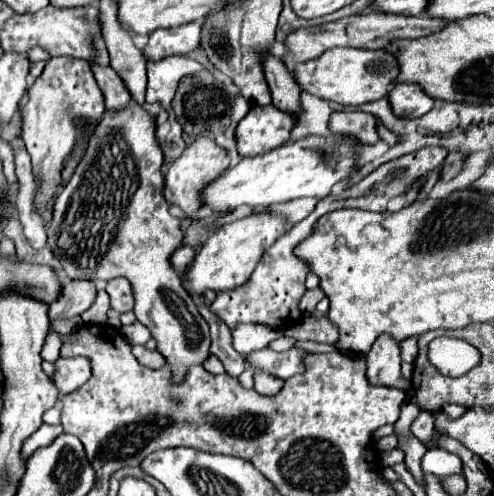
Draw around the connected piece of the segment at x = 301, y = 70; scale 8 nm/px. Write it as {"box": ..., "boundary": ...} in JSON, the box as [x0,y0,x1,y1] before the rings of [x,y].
{"box":[294,48,398,106],"boundary":[[[334,48],[322,54],[322,58],[302,62],[294,68],[296,82],[302,90],[342,106],[360,106],[384,98],[392,82],[396,82],[398,74],[398,60],[390,52],[368,48]]]}

